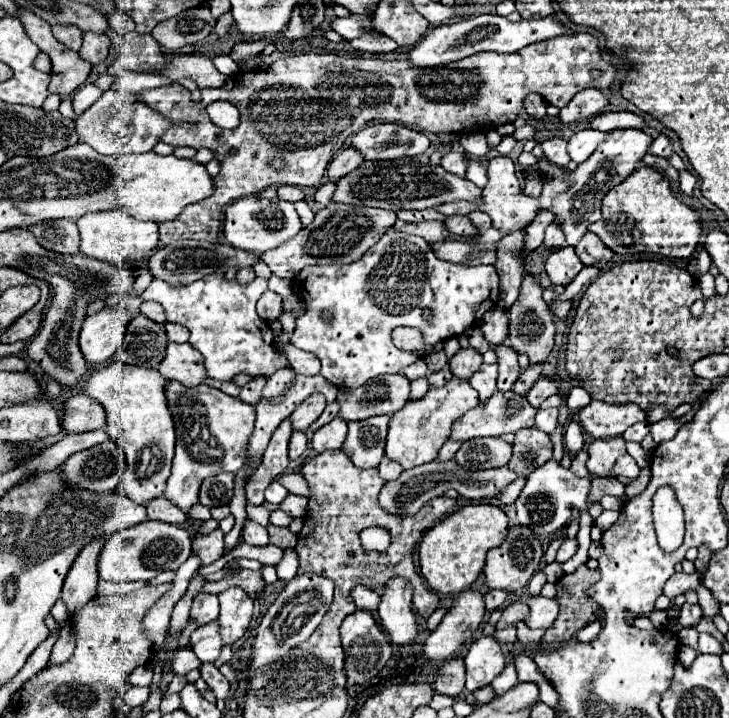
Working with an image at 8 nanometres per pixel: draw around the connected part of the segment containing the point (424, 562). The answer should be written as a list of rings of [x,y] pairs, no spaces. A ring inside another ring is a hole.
[[[469,504],[453,512],[445,520],[437,522],[423,536],[419,544],[419,566],[421,566],[421,574],[425,576],[429,588],[435,592],[443,592],[443,594],[459,594],[461,590],[469,588],[485,566],[487,550],[491,550],[493,546],[499,546],[505,540],[505,534],[507,534],[507,516],[499,506],[493,506],[493,504]]]

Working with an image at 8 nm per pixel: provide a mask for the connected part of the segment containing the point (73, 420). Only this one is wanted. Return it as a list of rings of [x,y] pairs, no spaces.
[[[75,394],[63,402],[63,428],[69,432],[105,430],[105,410],[99,402],[85,394]]]

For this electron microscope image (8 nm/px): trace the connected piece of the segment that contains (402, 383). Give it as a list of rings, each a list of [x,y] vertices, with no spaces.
[[[385,374],[385,376],[377,376],[371,378],[365,386],[347,390],[341,388],[337,394],[337,400],[341,404],[341,412],[339,416],[347,422],[355,422],[355,420],[365,420],[371,416],[379,416],[379,414],[395,414],[397,410],[401,410],[401,406],[405,406],[405,402],[409,400],[409,380],[403,374]]]

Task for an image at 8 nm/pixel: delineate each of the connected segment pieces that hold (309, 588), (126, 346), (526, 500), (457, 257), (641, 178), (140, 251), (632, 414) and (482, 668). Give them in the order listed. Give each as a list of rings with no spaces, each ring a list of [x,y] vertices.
[[[297,574],[277,596],[275,604],[267,610],[257,628],[249,676],[255,676],[255,670],[259,666],[281,660],[291,648],[305,642],[313,634],[313,630],[321,624],[321,618],[329,610],[331,600],[333,600],[333,582],[329,578],[319,574]]]
[[[137,314],[127,326],[125,338],[113,356],[117,362],[133,366],[159,366],[165,358],[165,348],[169,340],[165,326],[157,324],[143,314]]]
[[[549,460],[545,462],[545,466],[539,466],[537,470],[533,470],[527,476],[525,488],[521,492],[521,496],[515,502],[517,508],[517,520],[523,526],[533,528],[535,534],[551,534],[557,532],[559,528],[563,528],[571,516],[573,516],[573,508],[583,514],[587,504],[589,504],[589,492],[591,492],[591,482],[595,478],[603,478],[597,474],[589,474],[585,478],[575,476],[569,468],[563,468],[557,460]]]
[[[493,227],[481,233],[475,242],[469,240],[445,240],[435,244],[435,254],[441,260],[457,264],[495,264],[497,242],[503,238],[500,230]]]
[[[649,166],[637,168],[625,182],[617,184],[603,198],[603,218],[589,226],[605,246],[617,254],[653,252],[667,258],[689,258],[701,242],[701,218],[699,214],[673,196],[665,176]]]
[[[113,210],[113,212],[91,212],[77,220],[81,232],[81,252],[89,258],[111,262],[111,264],[127,264],[133,260],[141,260],[149,252],[157,248],[159,232],[155,222],[141,222],[129,216],[127,212]]]
[[[593,400],[577,414],[581,426],[593,438],[621,436],[629,426],[643,422],[647,414],[637,404],[607,404]]]
[[[493,636],[479,638],[465,656],[465,688],[475,692],[493,682],[505,668],[505,654]]]

